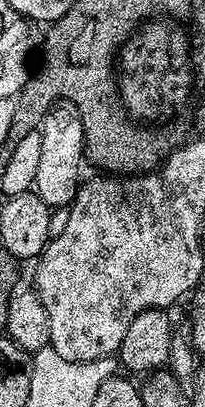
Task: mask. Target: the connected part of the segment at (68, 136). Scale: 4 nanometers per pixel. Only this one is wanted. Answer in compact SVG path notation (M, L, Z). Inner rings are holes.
M55 101L50 111L44 116L40 127L40 164L36 171L33 193L44 200L48 207L69 207L80 185L78 173L84 167L84 147L86 133L82 127L80 112L71 102Z

